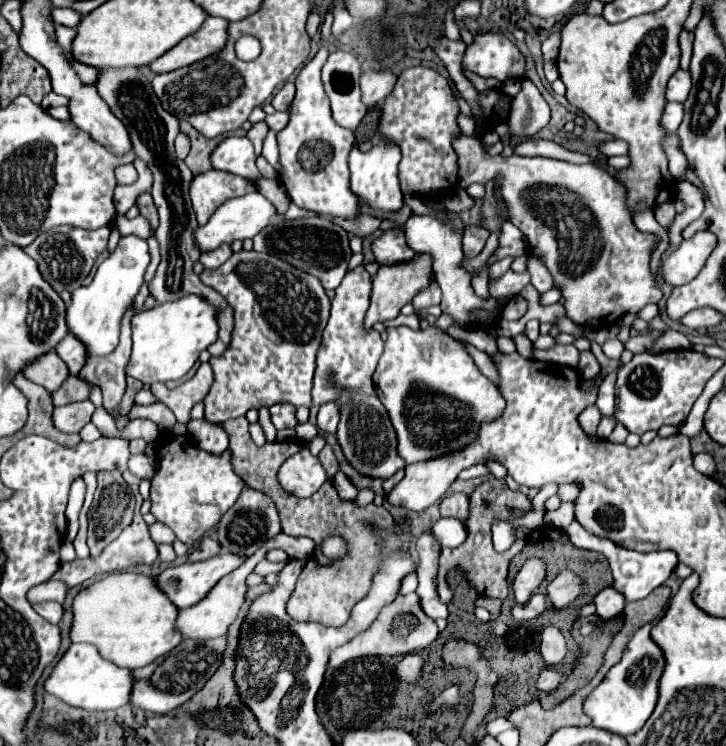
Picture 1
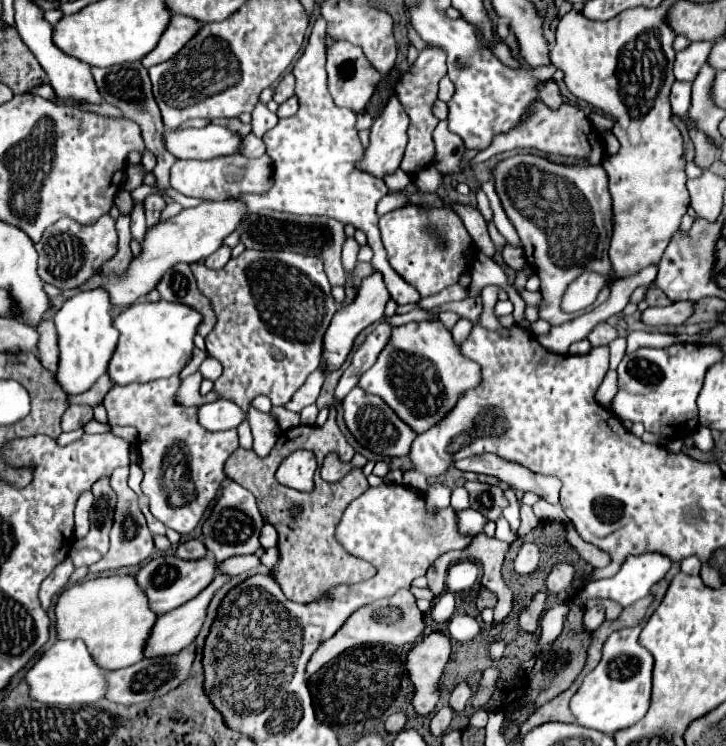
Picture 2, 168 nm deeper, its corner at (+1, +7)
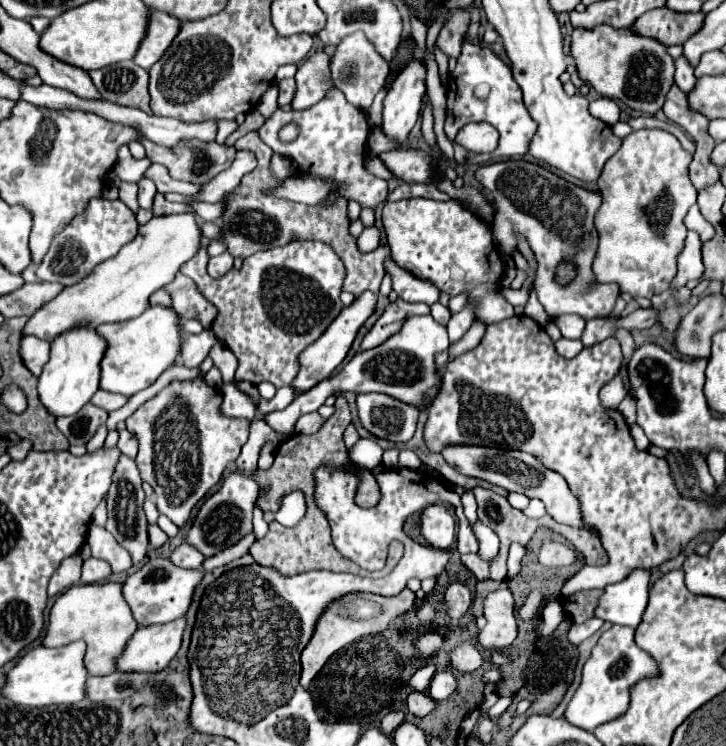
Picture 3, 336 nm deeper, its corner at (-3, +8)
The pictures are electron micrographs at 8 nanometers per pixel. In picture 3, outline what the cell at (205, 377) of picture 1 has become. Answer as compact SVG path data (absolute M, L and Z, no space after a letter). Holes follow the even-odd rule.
M217 342L211 352L209 352L209 358L213 360L213 364L221 370L223 374L223 382L225 384L231 384L235 380L235 370L237 370L237 358L221 344Z

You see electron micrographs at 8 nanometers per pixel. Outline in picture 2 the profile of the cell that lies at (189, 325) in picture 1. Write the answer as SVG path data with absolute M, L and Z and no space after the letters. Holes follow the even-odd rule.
M141 301L139 305L125 309L117 319L113 319L113 327L119 331L119 341L109 361L107 375L117 385L151 383L177 375L191 359L191 351L195 347L193 337L199 321L201 315L195 309L169 301Z

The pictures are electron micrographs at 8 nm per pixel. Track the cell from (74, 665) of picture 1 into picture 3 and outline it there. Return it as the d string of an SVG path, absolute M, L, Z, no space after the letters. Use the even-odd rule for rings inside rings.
M77 640L61 648L37 646L29 650L17 666L7 674L7 684L3 694L15 704L23 706L49 706L49 704L75 704L87 698L87 678L85 668L85 642Z

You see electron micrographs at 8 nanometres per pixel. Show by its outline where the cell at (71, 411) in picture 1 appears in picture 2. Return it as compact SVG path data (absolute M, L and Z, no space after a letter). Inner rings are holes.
M71 405L61 417L63 431L75 431L85 427L93 419L93 409L89 405Z

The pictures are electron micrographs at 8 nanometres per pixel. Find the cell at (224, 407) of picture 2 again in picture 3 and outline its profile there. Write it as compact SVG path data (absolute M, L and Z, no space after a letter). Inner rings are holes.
M223 384L221 392L223 392L223 404L221 404L223 416L245 418L245 420L255 418L255 406L253 406L251 398L245 396L243 392L239 392L235 384Z

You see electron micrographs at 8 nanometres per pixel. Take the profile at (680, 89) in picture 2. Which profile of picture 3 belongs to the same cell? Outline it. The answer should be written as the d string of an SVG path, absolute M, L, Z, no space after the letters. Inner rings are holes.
M681 56L675 60L675 84L687 94L687 92L693 92L695 90L695 84L697 84L697 76L693 74L693 68L687 64L687 60Z

